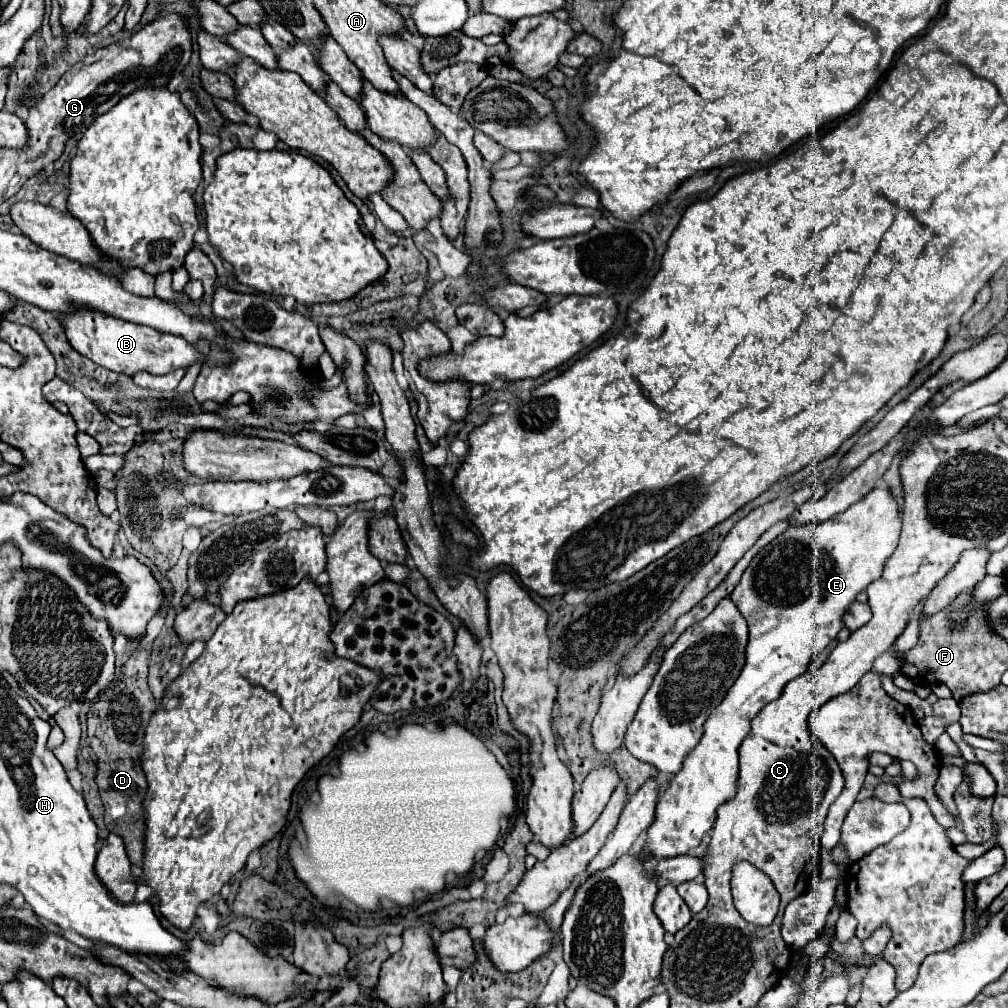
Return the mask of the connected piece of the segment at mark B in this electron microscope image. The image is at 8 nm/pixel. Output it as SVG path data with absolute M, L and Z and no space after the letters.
M77 311L69 315L61 315L61 323L75 351L79 351L81 355L87 355L93 363L117 373L133 375L139 371L147 371L147 373L165 375L177 369L187 369L193 363L199 363L205 359L205 355L195 345L187 343L181 335L161 333L153 327L129 323L97 311Z

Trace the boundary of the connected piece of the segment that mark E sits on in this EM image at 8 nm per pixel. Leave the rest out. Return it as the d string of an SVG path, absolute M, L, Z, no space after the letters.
M875 487L859 503L851 505L847 511L823 521L809 525L789 525L779 537L765 545L745 569L741 581L731 593L731 601L737 605L741 615L749 625L747 661L737 679L729 689L729 695L713 709L705 721L705 733L699 745L689 753L683 769L671 779L669 787L661 791L655 821L649 827L649 837L645 843L645 853L649 857L677 857L697 847L703 835L713 827L717 807L733 799L737 793L739 779L739 759L737 749L741 741L751 731L753 717L771 701L775 701L783 687L809 665L811 657L821 653L843 629L843 615L857 595L867 589L867 585L877 579L883 571L883 563L893 555L899 539L901 519L897 501L889 487Z

